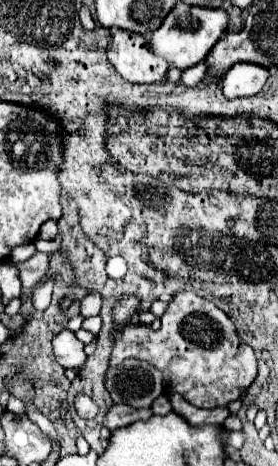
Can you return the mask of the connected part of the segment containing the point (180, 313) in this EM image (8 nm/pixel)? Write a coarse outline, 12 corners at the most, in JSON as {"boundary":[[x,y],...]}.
{"boundary":[[174,295],[158,331],[124,327],[128,357],[194,407],[238,401],[254,349],[208,299]]}

